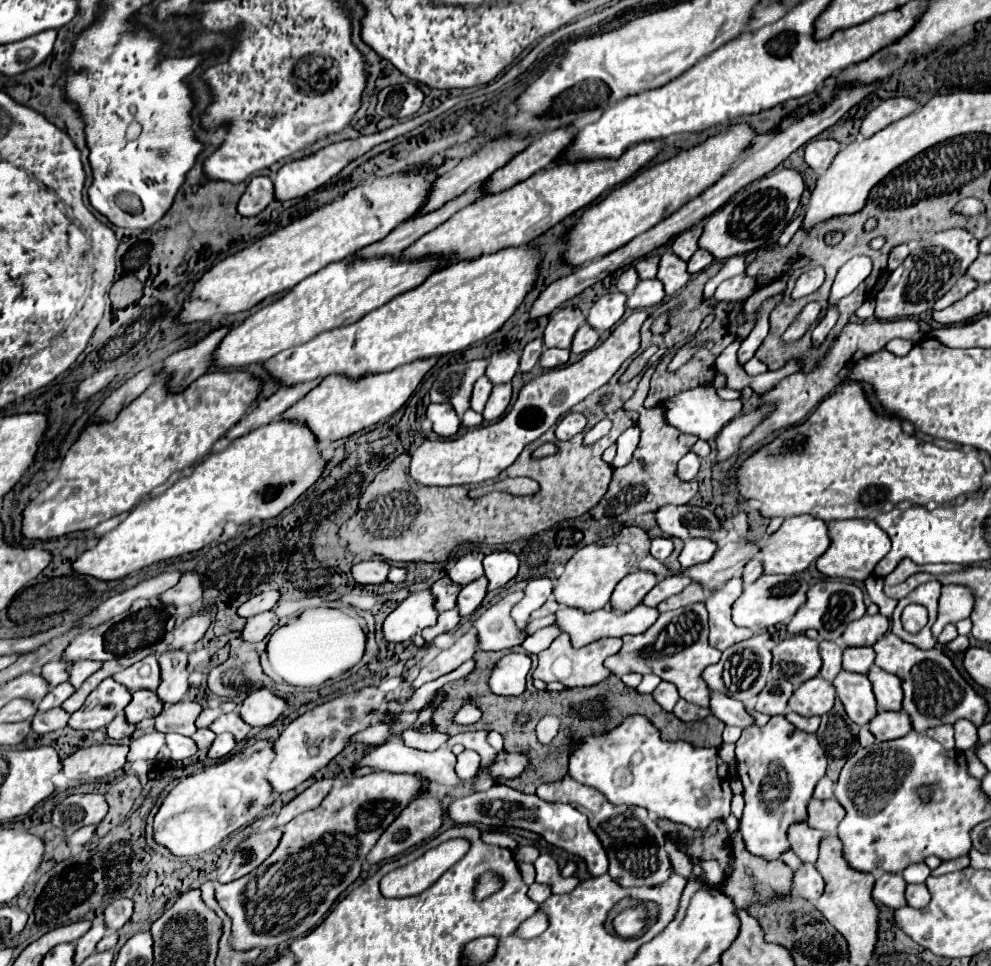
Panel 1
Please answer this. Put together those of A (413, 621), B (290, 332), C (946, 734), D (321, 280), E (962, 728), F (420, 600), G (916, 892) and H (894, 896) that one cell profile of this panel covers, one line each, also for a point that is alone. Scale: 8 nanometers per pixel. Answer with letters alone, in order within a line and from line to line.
A F
B D
C
E
G
H

